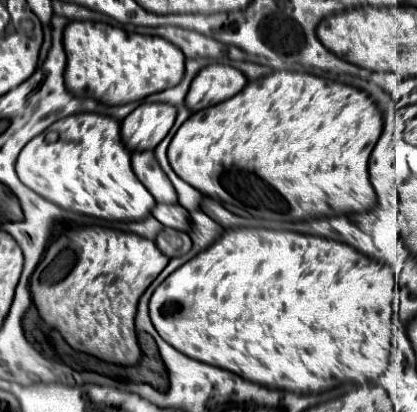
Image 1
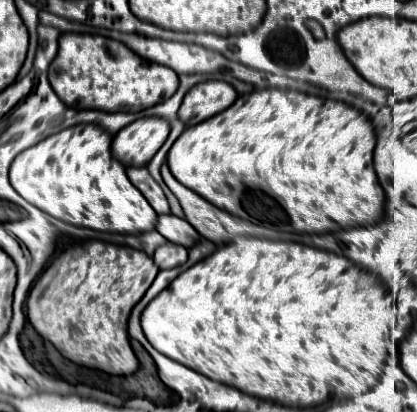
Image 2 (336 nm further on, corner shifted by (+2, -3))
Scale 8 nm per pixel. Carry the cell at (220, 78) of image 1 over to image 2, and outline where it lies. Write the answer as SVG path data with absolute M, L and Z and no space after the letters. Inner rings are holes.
M204 81L190 89L180 105L178 117L186 127L198 125L204 119L228 109L236 101L238 93L224 81Z

